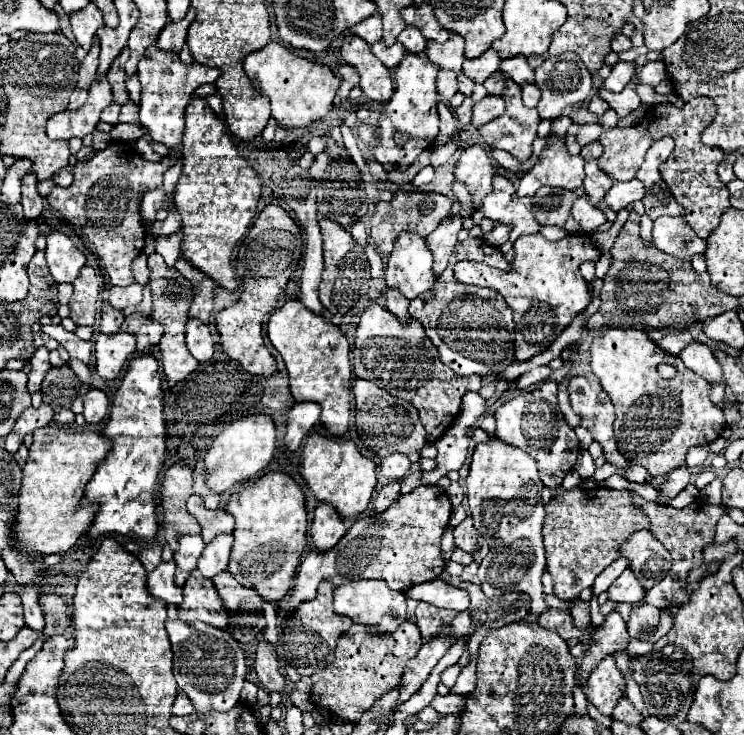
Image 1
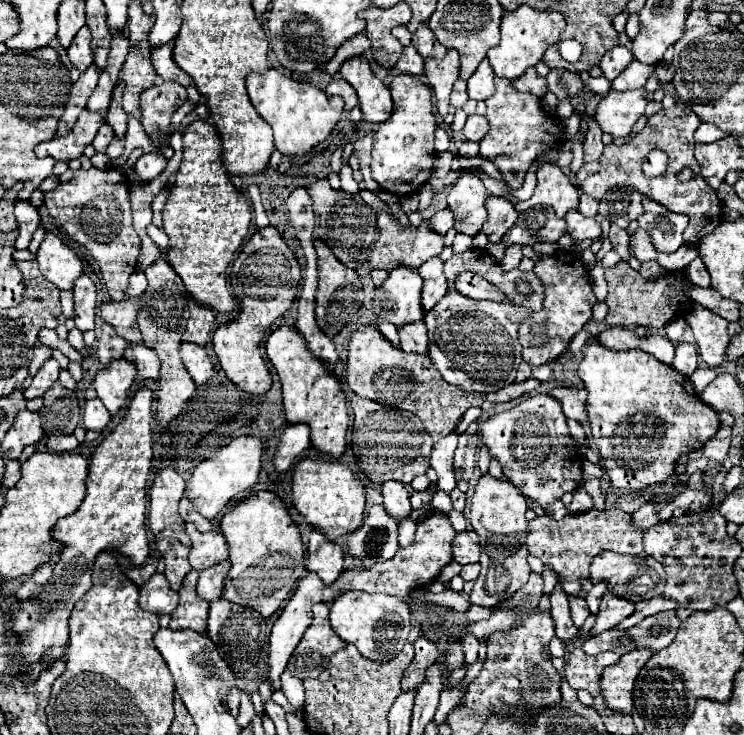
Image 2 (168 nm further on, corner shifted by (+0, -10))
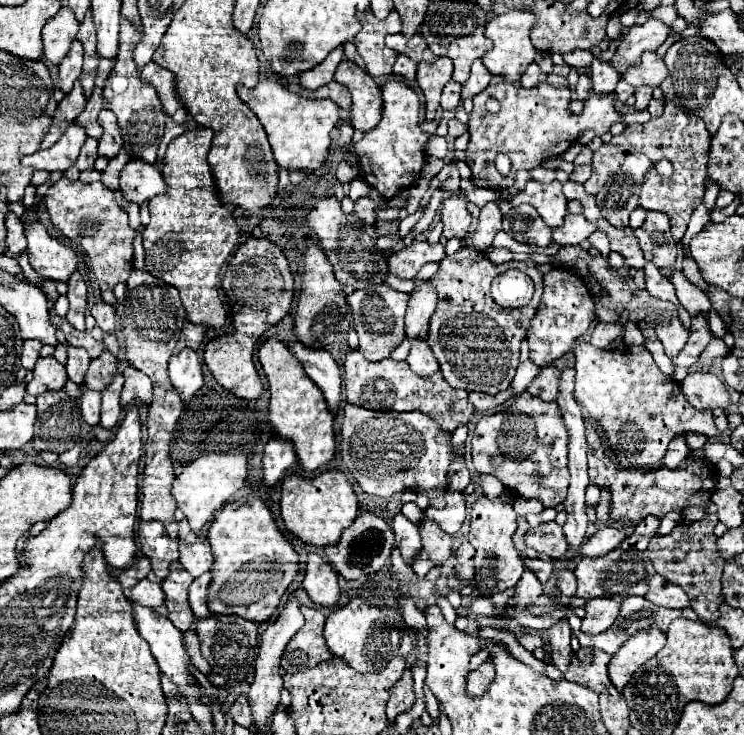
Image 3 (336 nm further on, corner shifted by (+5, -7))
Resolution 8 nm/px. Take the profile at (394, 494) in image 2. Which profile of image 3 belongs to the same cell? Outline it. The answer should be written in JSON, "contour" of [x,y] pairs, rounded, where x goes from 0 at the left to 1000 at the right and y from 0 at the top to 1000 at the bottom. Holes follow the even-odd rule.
{"contour":[[[528,701],[528,725],[531,725],[531,744],[539,750],[539,758],[547,769],[555,769],[555,758],[566,750],[566,728],[560,714],[555,714],[544,701]]]}

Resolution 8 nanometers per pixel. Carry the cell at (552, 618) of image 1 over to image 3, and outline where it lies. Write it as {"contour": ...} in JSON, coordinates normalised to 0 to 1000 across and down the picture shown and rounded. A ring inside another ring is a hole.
{"contour":[[[878,782],[872,790],[872,818],[886,823],[886,826],[899,826],[899,829],[921,829],[926,826],[926,815],[921,804],[888,782]]]}

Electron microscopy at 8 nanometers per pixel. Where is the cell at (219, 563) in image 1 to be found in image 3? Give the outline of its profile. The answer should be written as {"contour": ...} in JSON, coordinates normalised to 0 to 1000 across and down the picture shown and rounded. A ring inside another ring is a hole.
{"contour":[[[273,780],[270,785],[265,785],[257,799],[254,799],[254,823],[257,823],[257,831],[265,842],[273,842],[281,837],[281,829],[278,829],[278,799],[284,793],[284,780]]]}

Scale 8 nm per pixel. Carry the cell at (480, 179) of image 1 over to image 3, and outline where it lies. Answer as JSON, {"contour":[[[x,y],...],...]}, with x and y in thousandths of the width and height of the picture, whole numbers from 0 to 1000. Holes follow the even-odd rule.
{"contour":[[[617,263],[593,279],[593,301],[595,301],[595,322],[622,325],[633,306],[633,293],[628,287],[628,265]]]}

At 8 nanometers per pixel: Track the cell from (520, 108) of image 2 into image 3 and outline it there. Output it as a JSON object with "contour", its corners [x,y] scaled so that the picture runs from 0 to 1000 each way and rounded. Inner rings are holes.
{"contour":[[[663,105],[657,118],[636,132],[636,151],[630,156],[630,197],[625,203],[625,222],[633,230],[633,246],[638,254],[676,254],[684,249],[687,238],[673,238],[665,230],[665,211],[679,208],[687,216],[687,235],[698,230],[716,230],[724,227],[730,219],[741,214],[751,214],[776,192],[776,186],[797,176],[802,184],[819,178],[824,167],[835,162],[835,154],[827,148],[829,129],[797,129],[789,135],[786,148],[778,156],[762,154],[762,140],[766,140],[766,120],[762,116],[741,116],[727,113],[716,121],[706,121],[698,110],[687,113],[676,105]],[[665,132],[673,140],[668,154],[657,154],[652,148],[655,135]]]}

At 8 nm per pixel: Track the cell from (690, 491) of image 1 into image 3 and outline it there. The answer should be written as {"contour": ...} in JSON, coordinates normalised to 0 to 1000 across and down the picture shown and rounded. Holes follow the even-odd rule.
{"contour":[[[902,695],[894,701],[894,703],[888,707],[887,717],[883,722],[883,728],[897,728],[902,725],[907,716],[913,713],[913,707],[915,703],[914,697]]]}

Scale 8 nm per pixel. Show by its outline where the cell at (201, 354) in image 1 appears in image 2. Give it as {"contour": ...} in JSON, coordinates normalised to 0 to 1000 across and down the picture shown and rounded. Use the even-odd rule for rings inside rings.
{"contour":[[[247,465],[242,471],[242,484],[245,484],[245,493],[247,493],[250,503],[255,506],[258,517],[263,520],[263,525],[269,525],[269,522],[282,517],[282,512],[288,506],[288,498],[285,498],[282,484],[280,484],[274,471]]]}

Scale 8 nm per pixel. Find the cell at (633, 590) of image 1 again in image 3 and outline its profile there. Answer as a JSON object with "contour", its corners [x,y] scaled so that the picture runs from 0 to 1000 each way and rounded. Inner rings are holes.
{"contour":[[[792,815],[786,831],[789,834],[781,842],[781,859],[802,864],[824,850],[832,837],[832,820],[827,815]]]}

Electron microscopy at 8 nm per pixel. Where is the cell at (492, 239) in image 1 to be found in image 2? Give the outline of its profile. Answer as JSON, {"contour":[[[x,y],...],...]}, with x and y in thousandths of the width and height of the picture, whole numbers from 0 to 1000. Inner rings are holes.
{"contour":[[[718,280],[702,288],[694,305],[677,318],[675,332],[718,332],[718,329],[750,329],[761,316],[761,299],[750,297],[739,280]]]}

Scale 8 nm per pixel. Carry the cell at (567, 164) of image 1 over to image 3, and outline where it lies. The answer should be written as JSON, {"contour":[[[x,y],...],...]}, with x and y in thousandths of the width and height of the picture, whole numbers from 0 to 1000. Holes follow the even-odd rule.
{"contour":[[[708,246],[708,254],[687,271],[687,279],[700,279],[711,276],[722,284],[727,298],[741,309],[751,309],[757,295],[762,293],[762,271],[754,263],[754,249],[743,246],[738,252],[722,249],[722,246]]]}

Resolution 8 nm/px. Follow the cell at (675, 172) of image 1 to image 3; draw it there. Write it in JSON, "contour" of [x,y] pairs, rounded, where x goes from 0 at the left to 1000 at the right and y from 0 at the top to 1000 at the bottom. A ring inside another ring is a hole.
{"contour":[[[894,140],[894,154],[888,159],[872,162],[864,170],[843,170],[840,178],[824,186],[819,195],[808,197],[797,208],[797,238],[786,249],[789,263],[805,263],[813,246],[835,227],[840,211],[845,208],[867,208],[875,219],[899,216],[905,222],[905,238],[899,244],[886,244],[883,230],[875,227],[867,238],[862,252],[862,282],[870,287],[888,287],[897,290],[902,301],[902,317],[913,328],[923,312],[929,290],[937,284],[948,265],[948,246],[950,246],[950,205],[953,205],[956,184],[948,176],[948,167],[931,156],[921,154],[905,140]]]}

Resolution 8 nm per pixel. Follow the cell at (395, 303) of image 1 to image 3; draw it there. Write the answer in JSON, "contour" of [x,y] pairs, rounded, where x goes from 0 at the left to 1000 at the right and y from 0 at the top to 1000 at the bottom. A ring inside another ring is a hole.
{"contour":[[[552,461],[552,478],[547,494],[555,502],[555,507],[560,507],[560,513],[579,513],[579,507],[590,505],[590,494],[582,486],[582,478],[577,475],[574,464]]]}

